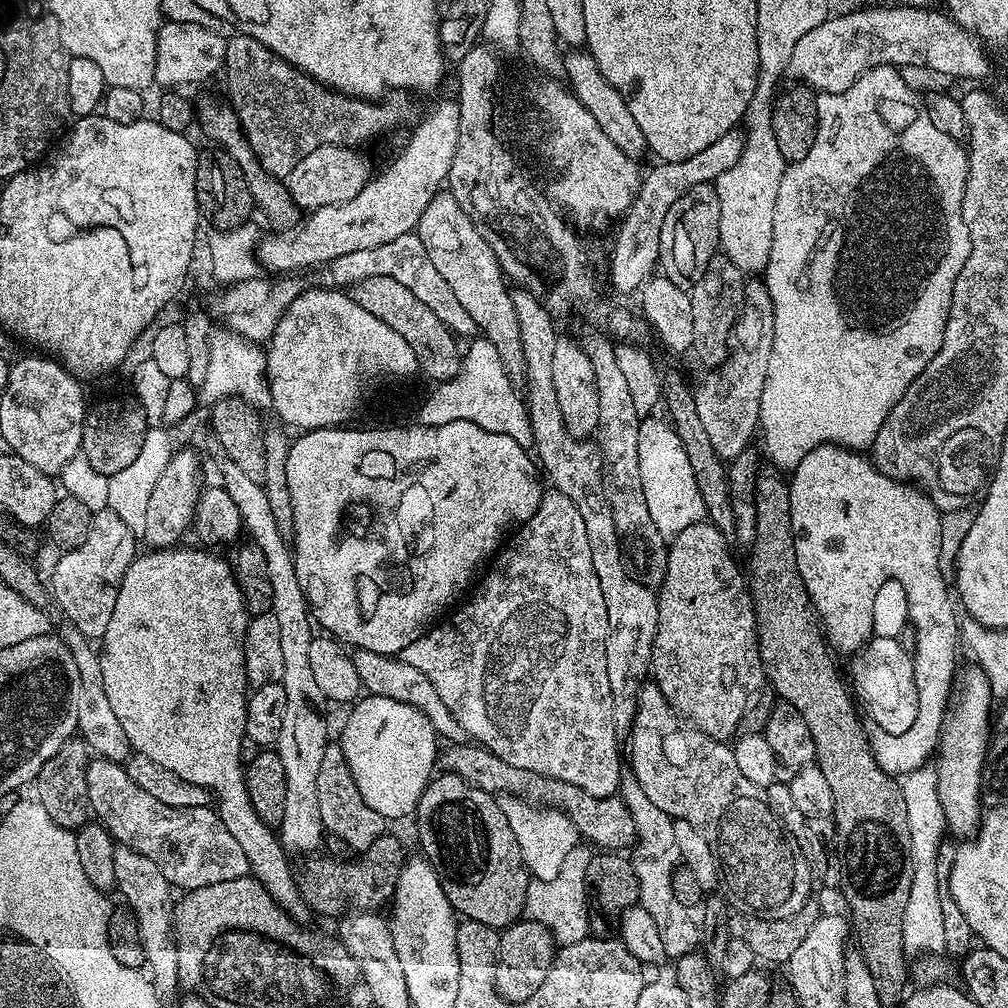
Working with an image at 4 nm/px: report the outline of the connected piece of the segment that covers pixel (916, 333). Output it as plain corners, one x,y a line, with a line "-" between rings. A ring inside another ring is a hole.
889,66
889,67
887,67
887,68
871,68
871,69
870,69
870,70
869,70
869,71
868,71
868,72
867,72
867,73
866,73
866,74
862,74
862,78
858,78
858,79
857,79
857,80
856,80
856,81
855,81
855,82
854,82
854,86
850,86
850,87
849,87
849,88
848,88
848,89
847,89
847,90
845,90
845,92
826,92
826,93
823,93
823,95
821,95
821,96
820,96
820,97
819,97
819,99
817,99
817,101
816,101
816,109
817,109
817,110
818,110
818,118
819,118
819,119
820,119
820,121
819,121
819,122
818,122
818,134
817,134
817,135
816,135
816,137
815,137
815,138
814,138
814,146
810,146
810,154
806,154
806,158
802,158
802,159
801,159
801,160
799,160
799,161
798,161
798,163
796,163
796,164
788,164
788,165
787,165
787,167
785,167
785,170
784,170
784,177
783,177
783,178
782,178
782,186
778,186
778,199
779,199
779,204
777,204
777,205
774,205
774,207
775,207
775,208
776,208
776,232
775,232
775,247
774,247
774,248
773,248
773,249
772,249
772,256
773,256
773,258
774,258
774,259
772,259
772,262
771,262
771,272
769,272
769,280
771,280
771,288
773,288
773,292
772,292
772,294
773,294
773,296
775,296
775,299
776,299
776,309
777,309
777,310
776,310
776,329
777,329
777,330
778,330
778,331
777,331
777,332
776,332
776,347
775,347
775,355
774,355
774,356
772,356
772,362
771,362
771,365
770,365
770,367
769,367
769,370
768,370
768,371
767,371
767,373
766,373
766,382
765,382
765,388
764,388
764,389
763,389
763,390
762,390
762,400
761,400
761,408
760,408
760,420
759,420
759,431
760,431
760,432
761,432
761,433
762,433
762,434
763,434
763,432
764,432
764,446
763,446
763,445
762,445
762,448
763,448
763,451
764,451
764,452
765,452
765,453
766,453
766,456
767,456
767,452
766,452
766,451
768,451
768,456
769,456
769,458
770,458
770,459
772,459
772,460
773,460
773,462
774,462
774,463
776,463
776,464
777,464
777,465
776,465
776,464
773,464
773,465
775,465
775,467
776,467
776,468
777,468
777,469
780,469
780,470
785,470
785,469
784,469
784,468
788,468
788,469
787,469
787,470
794,470
794,469
795,469
795,468
797,468
797,467
798,467
798,466
799,466
799,464
800,464
800,463
801,463
801,462
802,462
802,458
806,458
806,454
810,454
810,450
814,450
814,449
815,449
815,448
817,448
817,447
818,447
818,446
822,446
822,445
823,445
823,444
839,444
839,445
840,445
840,447
842,447
842,448
850,448
850,449
853,449
853,450
868,450
868,449
871,449
871,447
872,447
872,443
873,443
873,442
874,442
874,438
875,438
875,437
876,437
876,435
877,435
877,434
878,434
878,430
882,430
882,422
886,422
886,418
887,418
887,417
888,417
888,415
889,415
889,414
890,414
890,410
894,410
894,406
895,406
895,405
896,405
896,404
899,404
899,403
901,403
901,401
903,401
903,398
904,398
904,395
905,395
905,394
906,394
906,390
907,390
907,389
908,389
908,388
911,388
911,387
913,387
913,385
915,385
915,384
916,384
916,383
917,383
917,381
919,381
919,380
920,380
920,379
921,379
921,377
923,377
923,376
924,376
924,375
925,375
925,373
927,373
927,372
928,372
928,371
929,371
929,369
931,369
931,367
932,367
932,359
933,359
933,358
934,358
934,354
938,354
938,350
939,350
939,349
940,349
940,347
941,347
941,346
942,346
942,334
943,334
943,333
944,333
944,331
945,331
945,330
946,330
946,322
947,322
947,321
948,321
948,311
949,311
949,310
950,310
950,302
951,302
951,301
952,301
952,291
953,291
953,290
954,290
954,282
955,282
955,281
956,281
956,279
957,279
957,278
958,278
958,274
959,274
959,273
960,273
960,271
961,271
961,270
962,270
962,266
966,266
966,258
970,258
970,230
969,230
969,229
968,229
968,227
967,227
967,226
966,226
966,222
962,222
962,194
963,194
963,193
964,193
964,191
965,191
965,190
966,190
966,178
967,178
967,177
968,177
968,153
967,153
967,151
966,151
966,148
965,148
965,145
964,145
964,144
963,144
963,143
961,143
961,141
959,141
959,140
956,140
956,139
955,139
955,138
954,138
954,137
950,137
950,135
949,135
949,134
944,134
944,133
942,133
942,131
941,131
941,130
938,130
938,129
937,129
937,127
936,127
936,126
934,126
934,123
933,123
933,122
931,122
931,118
932,118
932,116
931,116
931,115
930,115
930,113
929,113
929,112
928,112
928,105
927,105
927,103
925,103
925,101
924,101
924,100
923,100
923,99
922,99
922,96
921,96
921,100
920,100
920,96
919,96
919,94
918,94
918,93
916,93
916,92
915,92
915,90
914,90
914,89
912,89
912,88
911,88
911,86
910,86
910,85
908,85
908,84
907,84
907,82
906,82
906,81
904,81
904,80
903,80
903,78
902,78
902,77
900,77
900,76
903,76
903,75
902,75
902,72
901,72
901,69
898,69
898,68
894,68
894,67
891,67
891,66
-
791,252
800,252
800,256
796,256
796,260
804,260
804,266
805,266
805,267
804,267
804,268
800,268
800,272
796,272
796,280
795,280
795,281
794,281
794,283
795,283
795,284
796,284
796,289
794,289
794,290
793,290
793,292
784,292
784,296
792,296
792,300
780,300
780,272
784,272
784,260
788,260
788,255
789,255
789,254
790,254
790,253
791,253
-
808,260
812,260
812,264
813,264
813,267
812,267
812,268
808,268

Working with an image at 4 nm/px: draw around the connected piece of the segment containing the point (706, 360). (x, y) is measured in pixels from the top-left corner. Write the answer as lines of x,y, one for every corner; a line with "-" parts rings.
723,252
716,253
708,264
706,272
693,288
689,289
693,319
693,355
713,370
723,363
727,356
728,338
736,324
741,305
741,275
738,262

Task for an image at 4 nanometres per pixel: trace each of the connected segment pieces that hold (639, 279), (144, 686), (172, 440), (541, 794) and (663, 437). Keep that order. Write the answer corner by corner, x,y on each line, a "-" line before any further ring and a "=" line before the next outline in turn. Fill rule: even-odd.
733,130
722,134
718,142
706,146
698,154
690,158
682,158
682,162
656,162
653,168
640,177
638,194
628,211
624,213
615,229
616,241
612,244
612,284
620,292
639,293
641,288
657,271
659,260
659,230
666,219
666,212
682,194
691,187
712,184
722,173
730,170
742,158
744,137
=
184,547
145,551
145,556
137,555
126,570
102,639
104,649
101,647
98,652
106,699
114,709
114,718
118,718
122,730
126,730
133,753
145,755
178,778
207,789
215,803
220,803
218,814
226,830
238,838
251,875
266,886
282,910
304,922
310,911
299,893
294,870
288,866
289,855
279,835
254,814
244,781
245,765
242,760
240,764
240,751
246,748
244,719
250,691
244,665
244,639
250,613
231,563
212,552
=
197,406
178,423
149,427
145,434
144,443
142,443
142,449
140,449
134,463
109,477
107,484
108,508
116,512
135,534
144,531
147,503
150,502
151,491
154,488
154,483
158,482
162,470
166,468
166,464
176,451
190,445
200,445
204,434
207,435
210,421
211,409
=
452,742
447,747
448,749
445,752
443,749
438,756
439,767
445,773
462,778
478,790
517,796
519,800
527,800
533,806
558,808
571,818
581,837
597,849
628,850
635,845
634,818
630,818
630,810
619,795
586,794
586,790
578,786
570,786
570,782
562,782
558,778
546,778
542,774
534,774
534,770
518,770
518,766
510,766
510,762
502,762
498,754
475,742
=
649,414
638,426
638,470
642,470
642,490
646,494
646,506
654,526
665,538
682,534
686,526
703,524
706,520
702,494
698,494
698,482
694,482
694,470
686,459
686,449
667,419

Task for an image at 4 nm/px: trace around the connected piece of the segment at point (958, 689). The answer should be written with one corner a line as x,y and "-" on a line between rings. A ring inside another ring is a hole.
972,666
972,669
963,676
964,673
955,685
948,714
944,717
944,731
940,733
938,745
938,756
941,756
941,760
936,771
938,798
942,798
942,810
946,814
948,832
951,835
964,836
960,838
968,838
982,823
980,779
984,769
984,759
988,753
994,693
987,676
979,667

